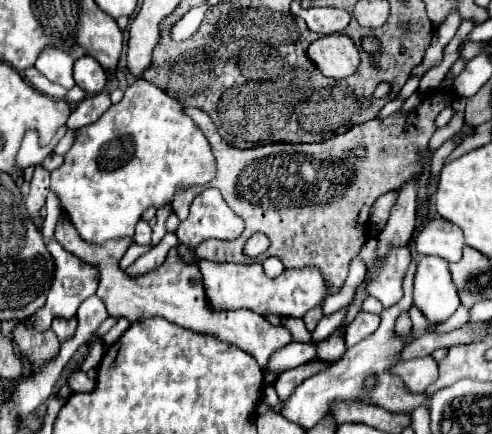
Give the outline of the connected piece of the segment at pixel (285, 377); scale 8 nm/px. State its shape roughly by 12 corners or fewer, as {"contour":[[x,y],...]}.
{"contour":[[313,359],[281,373],[275,391],[285,401],[301,381],[323,371],[327,363]]}

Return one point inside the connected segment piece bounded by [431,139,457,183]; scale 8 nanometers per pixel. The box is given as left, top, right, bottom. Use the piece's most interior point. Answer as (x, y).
(442, 153)

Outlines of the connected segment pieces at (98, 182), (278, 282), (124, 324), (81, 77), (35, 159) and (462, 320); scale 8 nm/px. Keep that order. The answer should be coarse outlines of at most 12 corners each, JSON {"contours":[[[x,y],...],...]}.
{"contours":[[[137,79],[51,171],[81,239],[207,185],[183,103]],[[199,261],[213,311],[303,317],[329,295],[315,267]],[[119,317],[117,323],[103,336],[112,345],[129,328],[127,318]],[[93,57],[73,65],[75,83],[89,95],[105,87],[105,71]],[[60,127],[49,147],[39,145],[39,135],[27,131],[17,163],[23,169],[39,165],[67,130]],[[459,307],[445,323],[433,329],[433,333],[447,333],[467,323],[469,311]]]}

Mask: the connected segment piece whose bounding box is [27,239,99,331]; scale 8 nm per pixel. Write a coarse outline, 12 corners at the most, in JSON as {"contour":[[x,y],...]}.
{"contour":[[55,239],[45,307],[27,325],[49,329],[53,317],[73,317],[99,285],[99,270]]}

